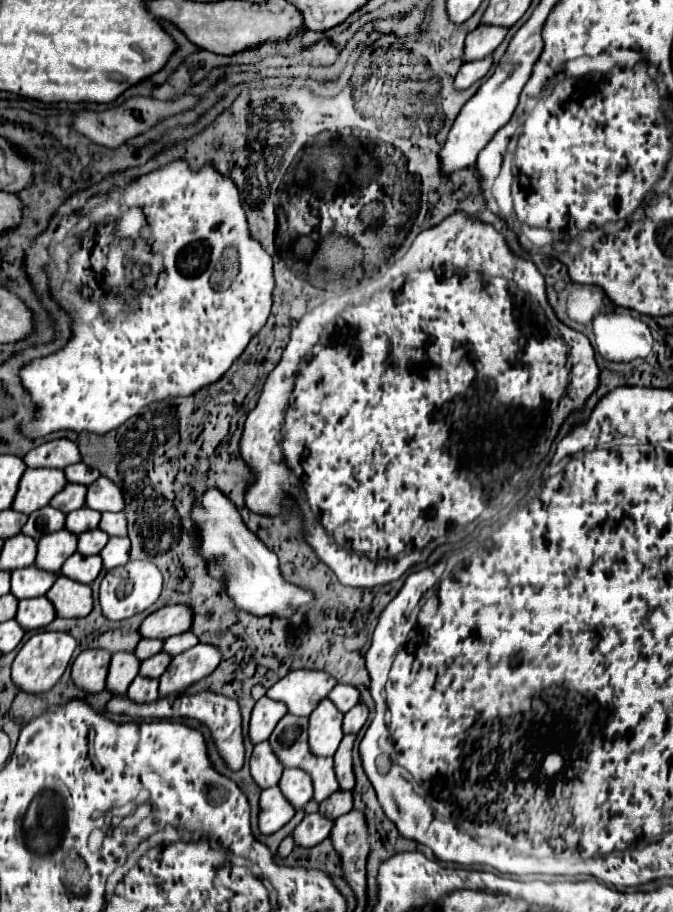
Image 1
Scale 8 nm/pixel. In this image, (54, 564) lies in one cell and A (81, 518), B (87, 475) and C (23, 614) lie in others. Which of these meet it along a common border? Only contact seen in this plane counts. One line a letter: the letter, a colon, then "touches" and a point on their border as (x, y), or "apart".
A: touches (70, 531)
B: apart
C: apart

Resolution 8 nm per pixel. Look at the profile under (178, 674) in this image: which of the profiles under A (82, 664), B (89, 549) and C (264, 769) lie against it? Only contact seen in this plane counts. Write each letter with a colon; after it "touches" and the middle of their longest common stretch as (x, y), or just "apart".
A: apart
B: apart
C: apart

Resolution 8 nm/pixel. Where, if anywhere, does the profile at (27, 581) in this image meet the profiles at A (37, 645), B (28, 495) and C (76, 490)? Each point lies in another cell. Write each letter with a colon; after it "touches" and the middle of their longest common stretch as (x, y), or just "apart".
A: apart
B: apart
C: apart

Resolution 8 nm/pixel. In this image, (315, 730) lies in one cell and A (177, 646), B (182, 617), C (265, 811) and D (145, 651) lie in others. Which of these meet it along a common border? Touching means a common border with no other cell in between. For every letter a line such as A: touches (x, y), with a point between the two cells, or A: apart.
A: apart
B: apart
C: apart
D: apart

